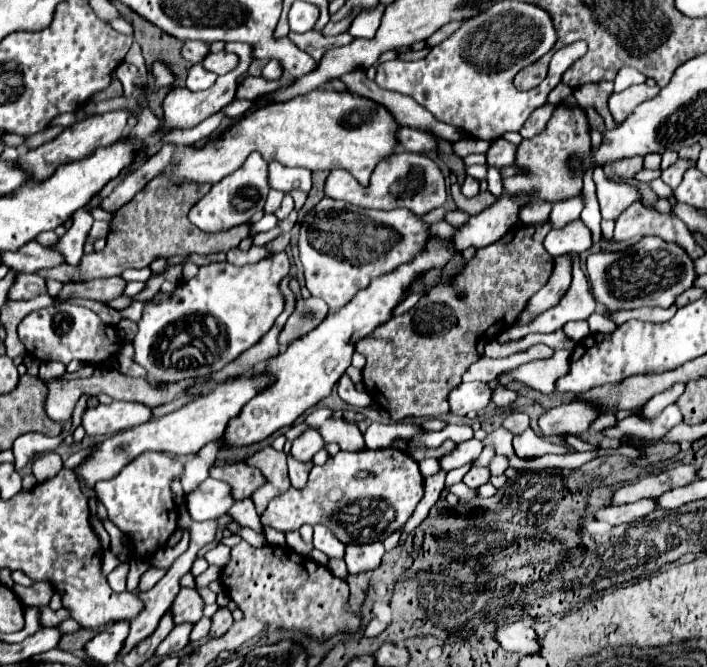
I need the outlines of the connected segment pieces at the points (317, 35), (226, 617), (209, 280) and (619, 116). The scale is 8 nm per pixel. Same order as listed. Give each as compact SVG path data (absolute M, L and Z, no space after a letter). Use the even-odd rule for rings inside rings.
M306 31L306 33L288 33L288 39L302 51L306 51L314 61L320 61L322 55L330 49L342 47L352 43L352 35L344 33L340 37L322 37L320 31Z
M222 607L222 609L218 609L218 611L212 615L212 627L210 627L208 635L210 635L210 637L220 637L220 635L224 635L224 633L230 629L232 623L234 623L232 613Z
M276 253L268 259L244 267L230 265L228 261L200 267L200 273L194 279L182 281L172 293L156 293L144 305L142 319L138 321L138 333L132 341L132 359L138 365L142 365L148 371L148 375L158 383L176 383L184 379L206 377L210 373L220 371L224 365L228 365L238 355L256 345L274 325L276 317L284 309L284 299L278 289L278 283L282 277L288 275L288 269L290 263L286 253Z
M646 83L642 85L632 85L622 93L612 93L608 99L608 109L614 117L616 123L624 121L624 117L628 117L628 113L632 113L632 109L648 99L652 99L656 93L660 91L660 87L648 87Z

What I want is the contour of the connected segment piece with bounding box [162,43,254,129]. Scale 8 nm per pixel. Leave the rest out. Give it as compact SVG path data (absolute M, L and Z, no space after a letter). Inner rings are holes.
M232 43L232 45L226 45L226 51L238 55L238 65L236 69L232 69L232 73L226 73L224 77L218 77L216 83L212 85L212 89L206 89L206 91L188 91L186 87L174 87L168 91L166 99L164 99L164 125L170 127L170 129L190 129L194 125L198 125L200 121L204 121L206 117L218 113L222 107L226 107L228 103L234 101L236 97L236 89L238 89L238 79L240 75L244 75L250 67L250 63L254 61L254 53L252 53L252 47L250 45L240 45L240 43Z

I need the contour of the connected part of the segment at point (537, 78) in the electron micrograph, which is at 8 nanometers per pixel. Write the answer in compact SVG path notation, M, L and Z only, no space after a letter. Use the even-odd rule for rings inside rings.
M550 51L548 55L544 55L540 61L532 63L528 69L522 69L516 79L514 79L514 85L518 91L530 91L534 89L536 85L540 85L540 81L546 77L548 73L548 63L550 63L550 57L552 57L554 51Z

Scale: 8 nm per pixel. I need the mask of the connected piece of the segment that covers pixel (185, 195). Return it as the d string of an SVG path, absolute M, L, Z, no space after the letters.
M154 177L128 205L120 207L114 213L112 227L116 227L116 233L108 235L108 243L100 253L82 255L82 263L76 267L60 265L56 269L48 269L44 273L38 273L42 277L52 277L62 283L70 281L90 281L98 277L114 277L120 275L124 269L142 269L148 267L152 261L160 257L172 257L172 255L210 255L218 251L230 251L232 247L238 247L238 243L248 237L248 227L238 225L224 233L204 233L196 229L188 221L190 207L200 201L210 191L210 185L168 185L166 177Z

